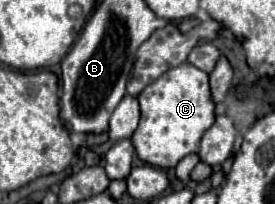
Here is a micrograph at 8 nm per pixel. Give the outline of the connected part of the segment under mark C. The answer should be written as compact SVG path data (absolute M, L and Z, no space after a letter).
M184 62L162 74L156 82L138 94L142 118L136 132L130 136L132 146L142 162L156 168L174 168L184 156L196 154L202 134L214 124L214 100L210 92L208 74Z

